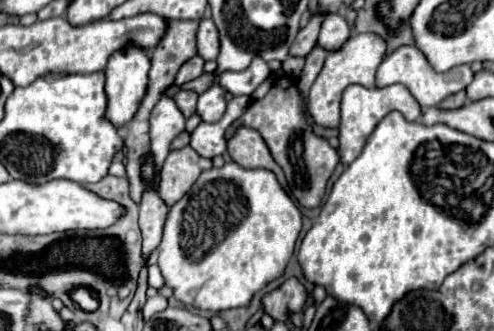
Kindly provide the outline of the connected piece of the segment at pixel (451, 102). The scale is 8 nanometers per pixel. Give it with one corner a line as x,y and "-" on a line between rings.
459,91
459,93
455,93
455,95
447,97
447,99
443,99
443,101
439,103
439,107
441,107
441,109
459,109
459,107
463,107
465,103
467,103
465,91

